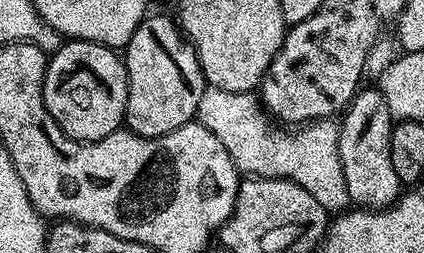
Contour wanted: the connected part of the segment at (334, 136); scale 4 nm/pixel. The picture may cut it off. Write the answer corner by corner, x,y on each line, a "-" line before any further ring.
207,86
203,89
197,120
221,138
221,146
229,150
229,158
233,158
240,173
297,182
297,186
309,190
331,214
342,213
348,207
339,153
339,124
334,119
316,120
294,130
284,130
274,123
267,124
268,113
255,92
230,92

